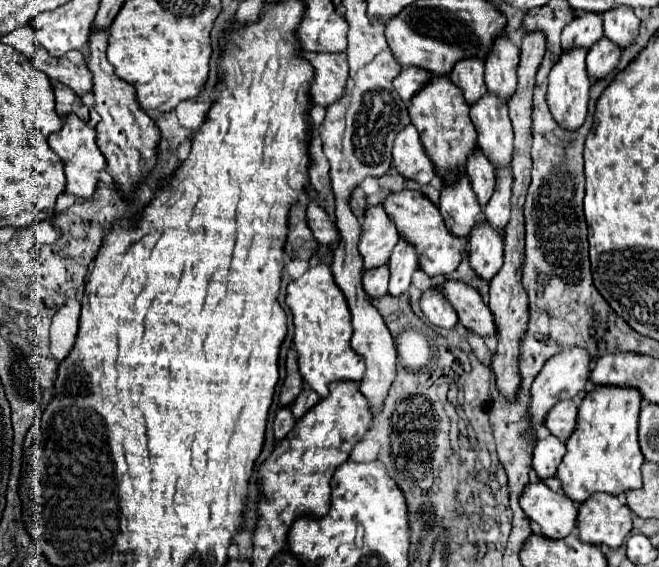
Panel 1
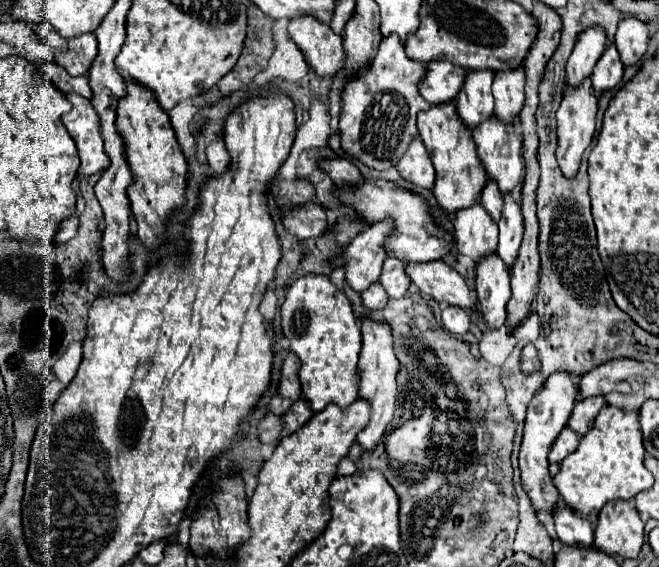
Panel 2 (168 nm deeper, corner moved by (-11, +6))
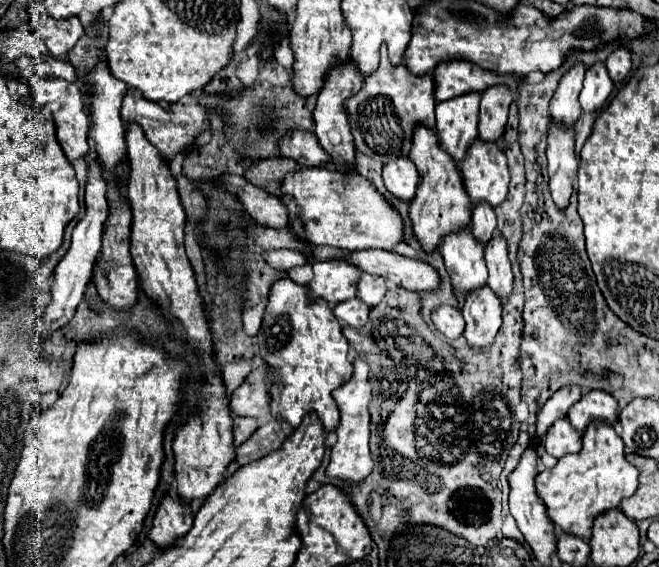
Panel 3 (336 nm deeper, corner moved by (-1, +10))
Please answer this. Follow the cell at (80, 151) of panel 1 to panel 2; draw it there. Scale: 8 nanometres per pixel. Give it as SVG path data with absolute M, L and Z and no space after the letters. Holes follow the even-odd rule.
M68 94L68 100L72 102L72 110L62 116L62 122L76 142L78 154L80 154L80 178L88 178L96 172L104 172L110 164L108 154L104 150L104 140L100 136L100 116L92 108L88 98L82 98L78 94Z

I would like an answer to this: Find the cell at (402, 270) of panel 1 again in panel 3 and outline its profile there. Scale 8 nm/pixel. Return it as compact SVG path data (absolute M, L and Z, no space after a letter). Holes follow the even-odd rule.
M362 274L362 278L358 280L356 298L360 298L364 304L374 308L376 304L382 302L384 294L386 294L386 280L384 278L372 276L372 274Z

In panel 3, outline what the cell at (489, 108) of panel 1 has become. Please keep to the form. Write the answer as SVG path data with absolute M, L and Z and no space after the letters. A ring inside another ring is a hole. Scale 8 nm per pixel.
M476 140L466 154L460 174L472 208L480 202L496 208L504 202L508 194L510 174L506 156L498 150L496 144Z

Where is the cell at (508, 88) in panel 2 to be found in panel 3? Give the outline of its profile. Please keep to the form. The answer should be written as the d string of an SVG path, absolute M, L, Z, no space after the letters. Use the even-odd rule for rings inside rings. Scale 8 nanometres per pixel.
M492 86L482 94L480 102L480 122L478 122L478 138L484 142L496 142L506 128L508 108L512 102L512 94L508 88Z

